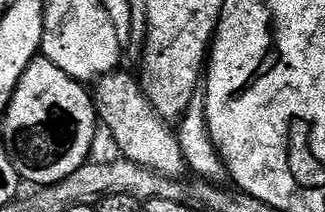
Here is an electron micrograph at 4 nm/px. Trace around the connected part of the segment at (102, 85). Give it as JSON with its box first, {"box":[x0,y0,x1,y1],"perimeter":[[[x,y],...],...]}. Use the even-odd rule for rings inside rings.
{"box":[94,73,186,179],"perimeter":[[[120,73],[107,74],[95,83],[94,101],[99,125],[108,129],[113,144],[124,153],[121,155],[127,161],[136,162],[167,178],[183,179],[186,167],[177,131],[158,116],[148,97],[140,89],[137,79],[133,75],[131,78],[128,74]]]}

